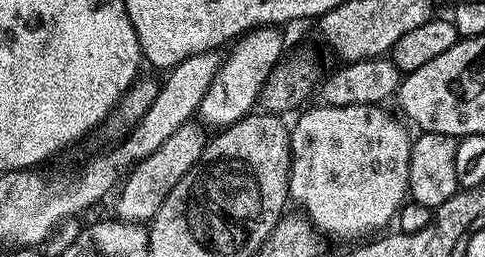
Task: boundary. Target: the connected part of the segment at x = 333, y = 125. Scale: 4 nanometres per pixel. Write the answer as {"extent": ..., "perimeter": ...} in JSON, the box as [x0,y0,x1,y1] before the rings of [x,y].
{"extent":[288,105,413,240],"perimeter":[[[383,105],[310,106],[303,111],[305,114],[290,126],[288,143],[292,153],[292,163],[288,173],[289,199],[293,203],[297,202],[308,213],[307,221],[321,235],[324,233],[332,238],[364,240],[371,235],[368,234],[371,230],[383,231],[385,229],[383,226],[395,219],[409,197],[408,181],[413,140],[413,135],[408,134],[409,127],[399,117],[396,119],[394,115],[387,114]]]}

